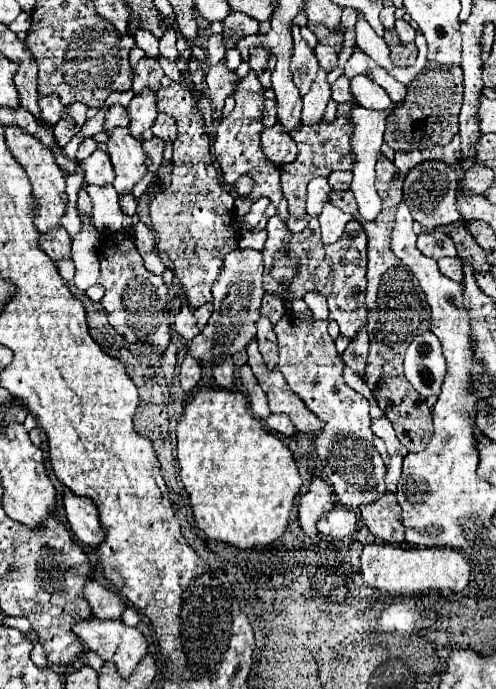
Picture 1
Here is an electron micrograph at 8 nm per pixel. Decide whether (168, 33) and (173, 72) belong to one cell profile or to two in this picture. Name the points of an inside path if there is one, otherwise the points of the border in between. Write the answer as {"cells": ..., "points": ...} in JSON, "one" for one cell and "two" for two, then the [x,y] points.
{"cells":"two","points":[[160,55],[163,55],[165,58],[168,58],[169,60],[176,61]]}

